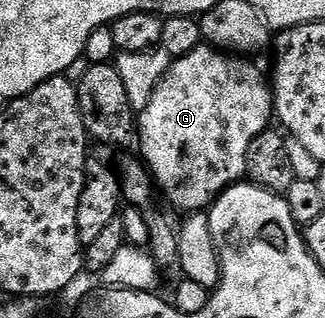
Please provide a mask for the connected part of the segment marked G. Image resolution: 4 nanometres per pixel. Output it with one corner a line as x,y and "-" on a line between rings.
204,43
199,45
189,55
174,58
171,62
171,70
163,78
163,82
153,91
153,99
149,99
149,107
145,107
137,117
137,149
140,149
141,160
147,166
154,184
167,192
167,197
179,209
186,211
203,211
214,202
215,198
231,185
240,184
247,177
247,156
251,153
253,139
266,131
273,121
273,89
263,78
263,73
255,65
250,65
250,60
244,59
239,55
232,55
227,51
220,51
211,45

